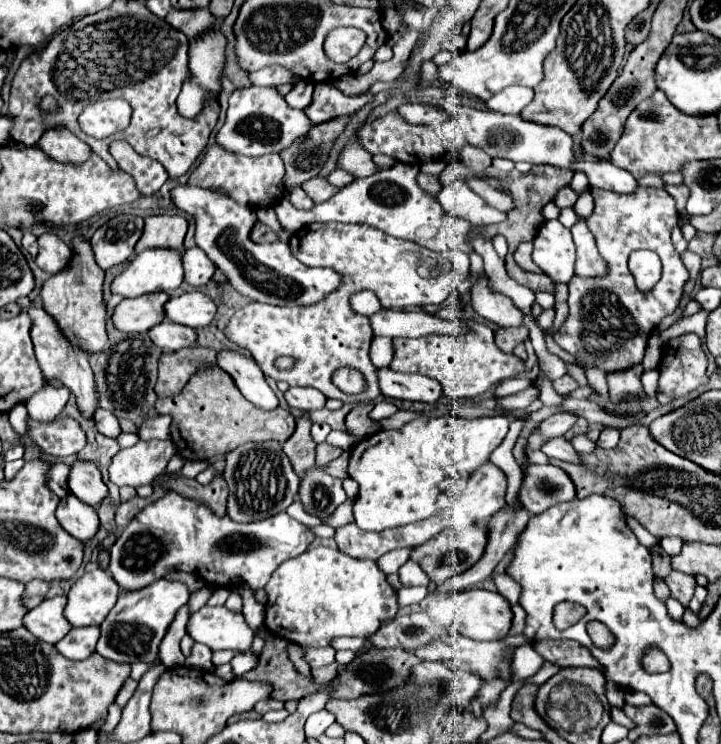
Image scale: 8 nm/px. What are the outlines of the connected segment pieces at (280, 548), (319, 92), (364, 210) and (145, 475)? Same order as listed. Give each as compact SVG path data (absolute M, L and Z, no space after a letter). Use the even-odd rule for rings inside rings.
M175 491L168 492L161 499L149 503L141 513L137 513L131 523L121 531L117 541L111 547L109 571L113 579L119 583L121 591L139 591L145 585L151 585L157 579L163 579L169 571L185 571L201 575L209 585L221 587L237 587L249 585L251 589L263 589L271 577L271 573L287 559L301 555L313 543L313 531L289 517L285 511L277 513L269 519L253 521L253 523L237 523L229 517L217 517L203 503L186 499Z
M317 83L313 93L313 103L309 105L309 109L305 109L305 113L309 113L309 119L317 125L317 123L331 121L335 117L351 115L371 99L373 95L345 97L333 83Z
M397 163L391 169L373 173L365 179L355 179L347 187L339 189L329 201L313 205L311 209L295 209L285 197L279 199L279 203L273 205L283 229L295 233L303 225L309 223L327 223L327 221L341 221L341 223L367 223L371 227L377 227L393 237L417 241L419 245L425 245L433 251L443 251L441 247L441 231L445 227L439 219L439 203L435 197L423 193L423 189L415 181L415 165L409 163Z
M137 441L129 449L121 449L109 465L109 479L115 485L151 485L177 453L173 441Z

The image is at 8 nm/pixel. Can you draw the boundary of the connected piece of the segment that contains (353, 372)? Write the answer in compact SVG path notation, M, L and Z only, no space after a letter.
M339 367L333 373L333 383L337 387L341 387L341 391L345 391L345 393L361 393L361 391L365 391L365 379L357 369Z

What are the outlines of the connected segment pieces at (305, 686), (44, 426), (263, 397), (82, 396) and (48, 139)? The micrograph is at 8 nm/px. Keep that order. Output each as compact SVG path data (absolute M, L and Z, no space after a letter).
M275 637L271 643L265 643L261 655L259 655L259 665L241 675L243 679L257 679L257 681L271 681L273 685L273 699L279 701L289 701L289 699L301 699L313 691L317 691L315 685L311 685L309 677L299 675L293 669L293 663L289 661L285 649L287 641L281 641Z
M71 417L49 423L35 423L29 419L29 437L33 437L37 445L43 445L45 453L55 457L77 455L85 447L85 433Z
M221 351L217 353L217 359L219 367L231 375L233 383L237 385L237 389L241 389L243 397L251 401L257 409L273 411L279 407L277 395L271 391L265 381L265 375L251 357L245 357L235 351Z
M31 307L27 313L29 313L31 325L33 325L31 327L31 341L33 341L41 371L45 373L45 379L59 379L75 395L79 413L85 419L93 421L95 411L99 409L99 397L95 393L95 379L93 379L93 371L89 367L89 361L87 361L87 353L83 349L69 345L69 341L65 341L65 337L61 337L61 331L57 329L57 325L53 325L53 319L43 309Z
M51 129L45 131L35 143L37 149L45 149L45 153L63 165L83 165L91 157L91 147L75 137L69 129Z

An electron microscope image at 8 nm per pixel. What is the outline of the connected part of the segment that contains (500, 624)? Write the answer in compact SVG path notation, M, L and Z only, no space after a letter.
M469 589L469 591L455 593L455 595L439 595L427 607L427 613L435 615L435 617L449 613L451 623L447 625L447 629L451 633L455 631L463 637L477 639L477 641L491 641L491 639L507 637L507 633L511 629L511 621L513 621L513 611L511 611L509 601L499 593L491 593L491 591L483 591L483 589Z

